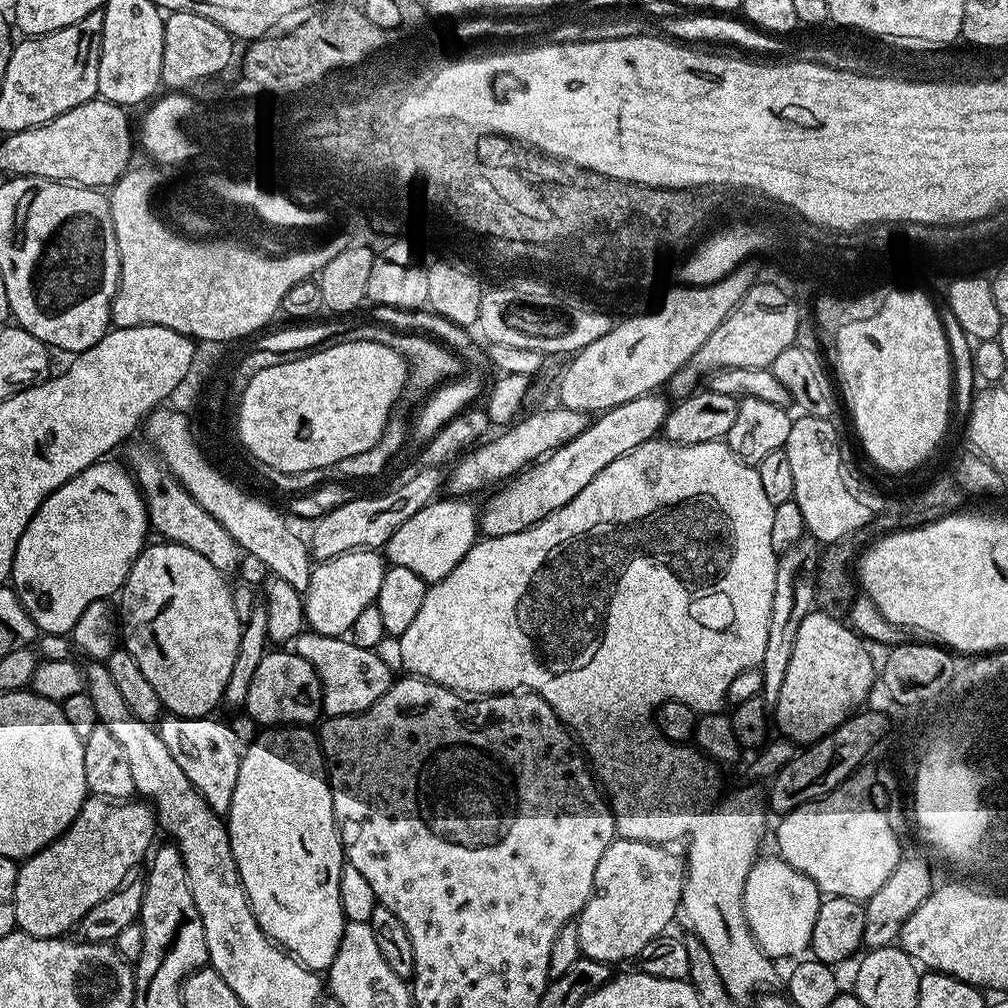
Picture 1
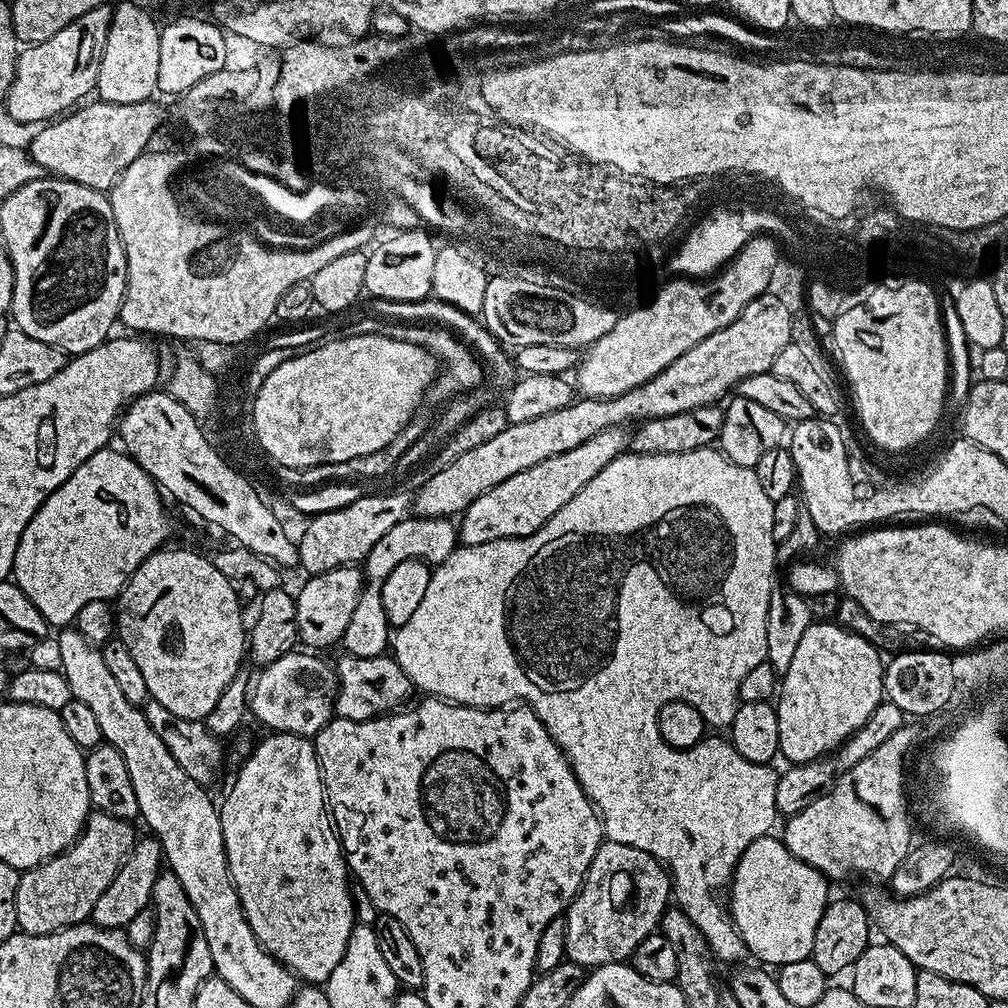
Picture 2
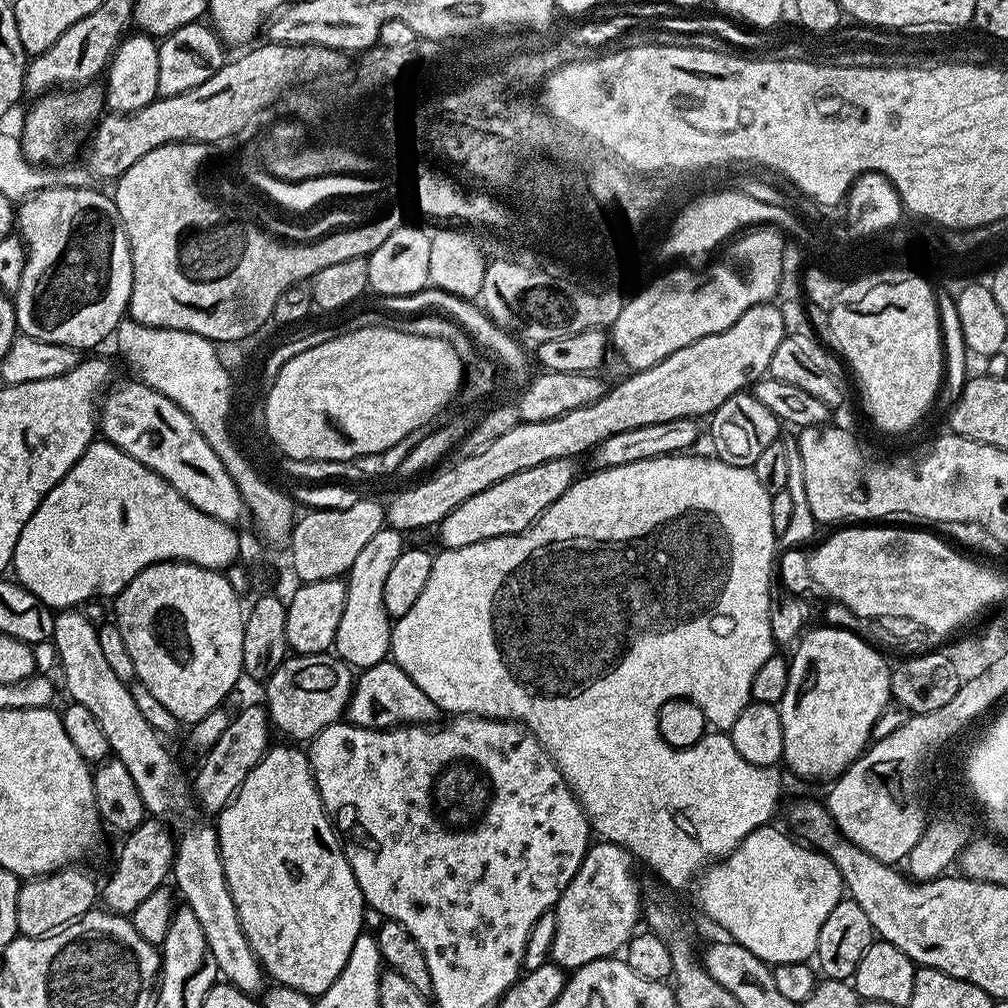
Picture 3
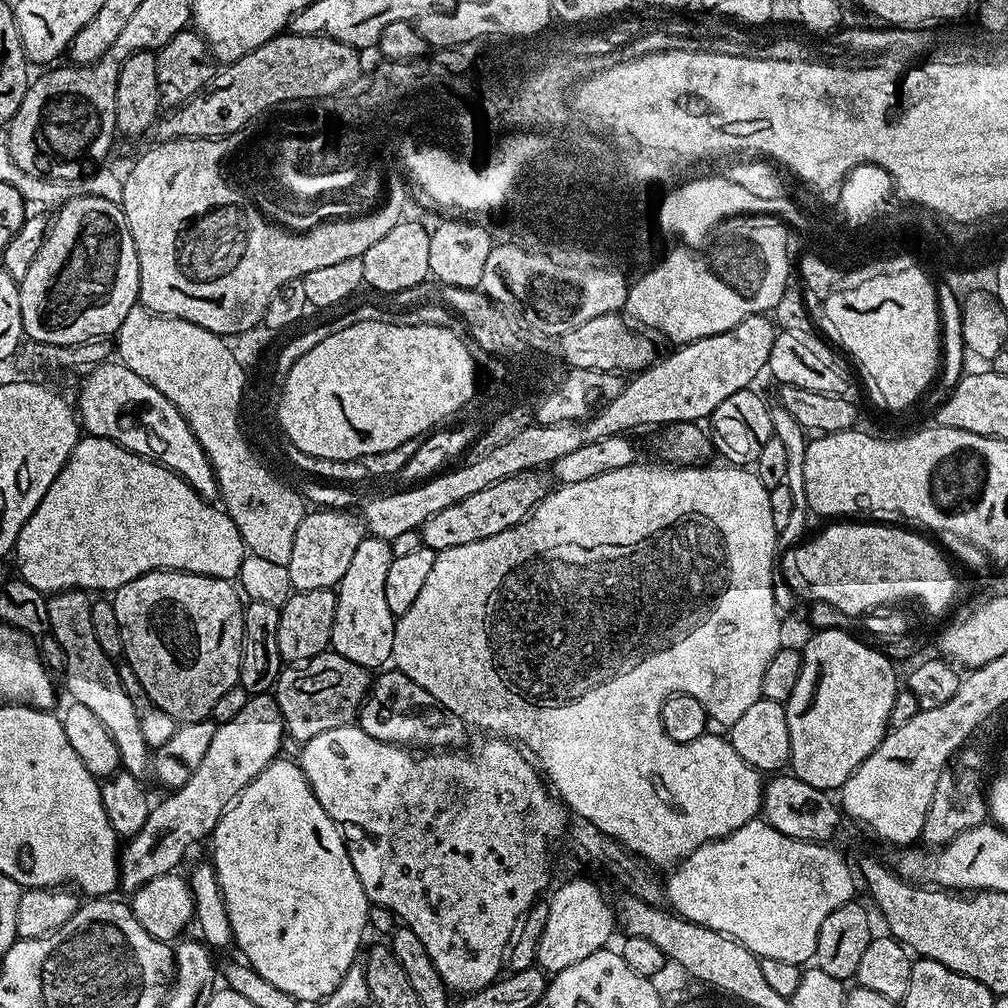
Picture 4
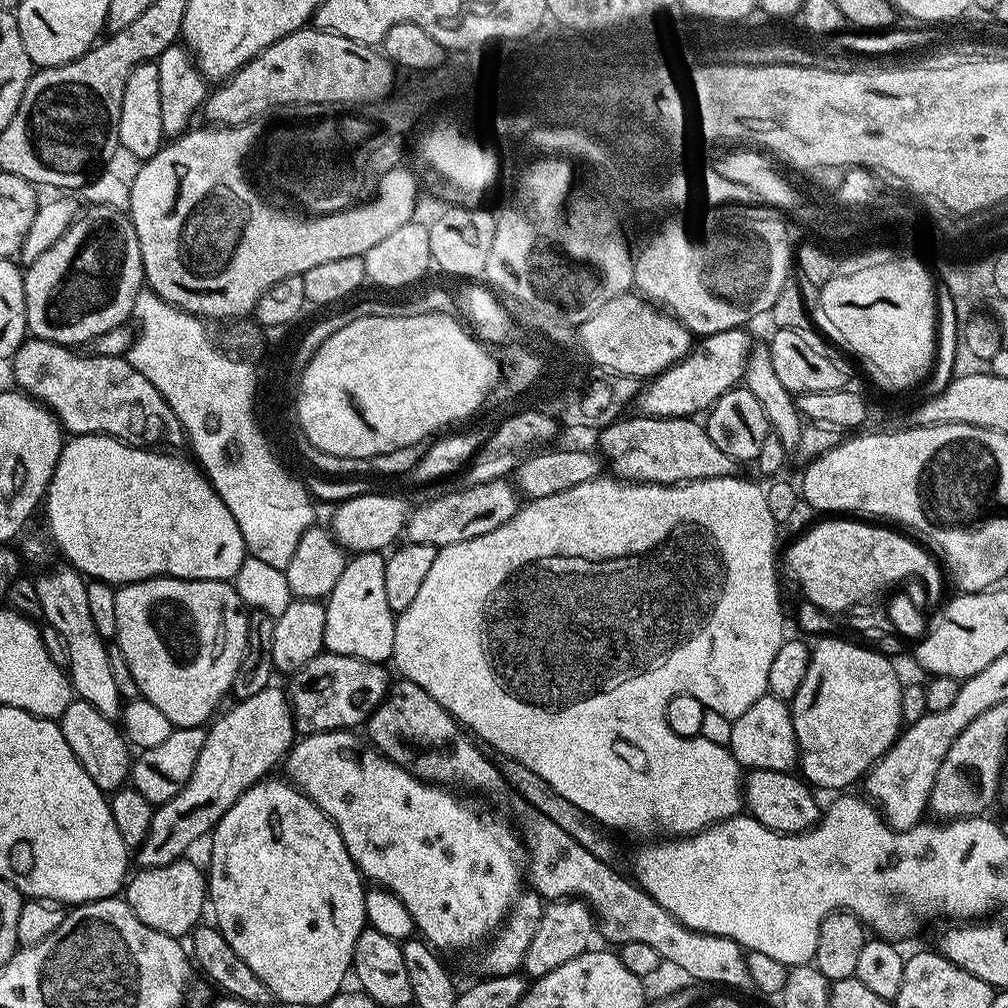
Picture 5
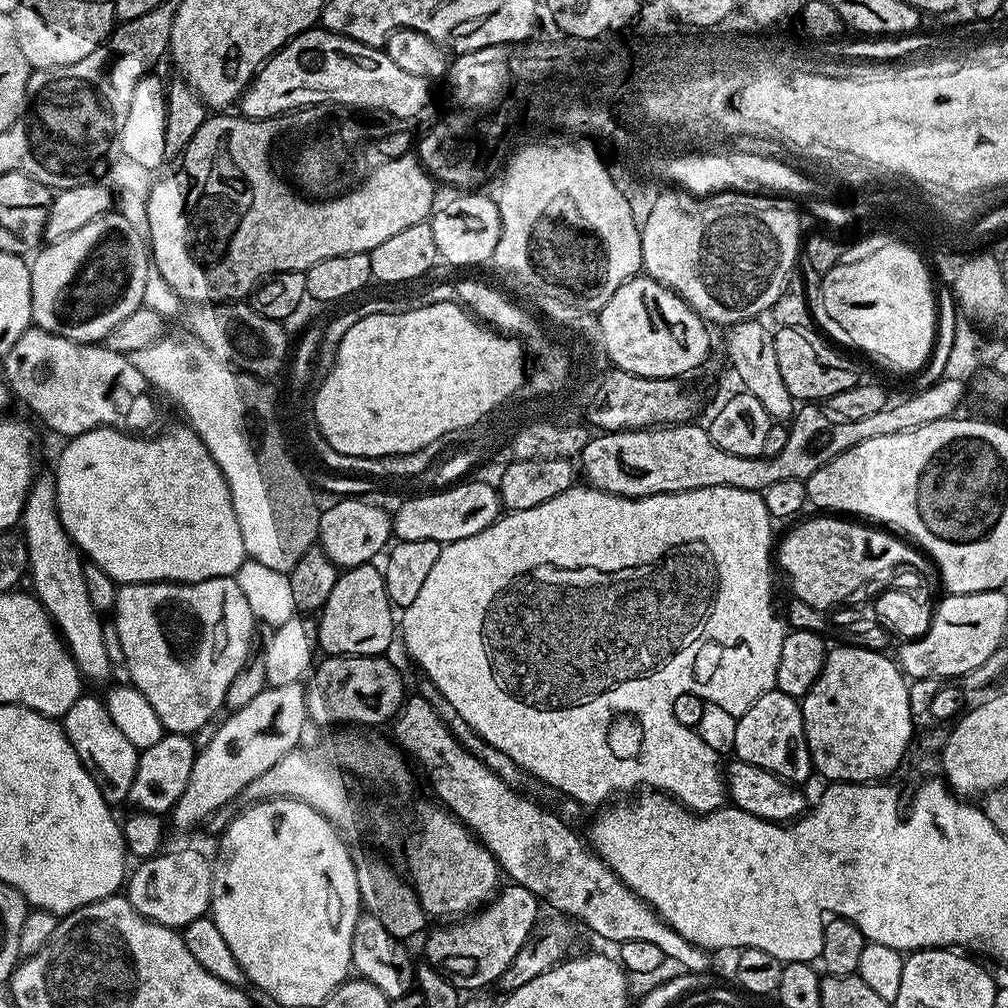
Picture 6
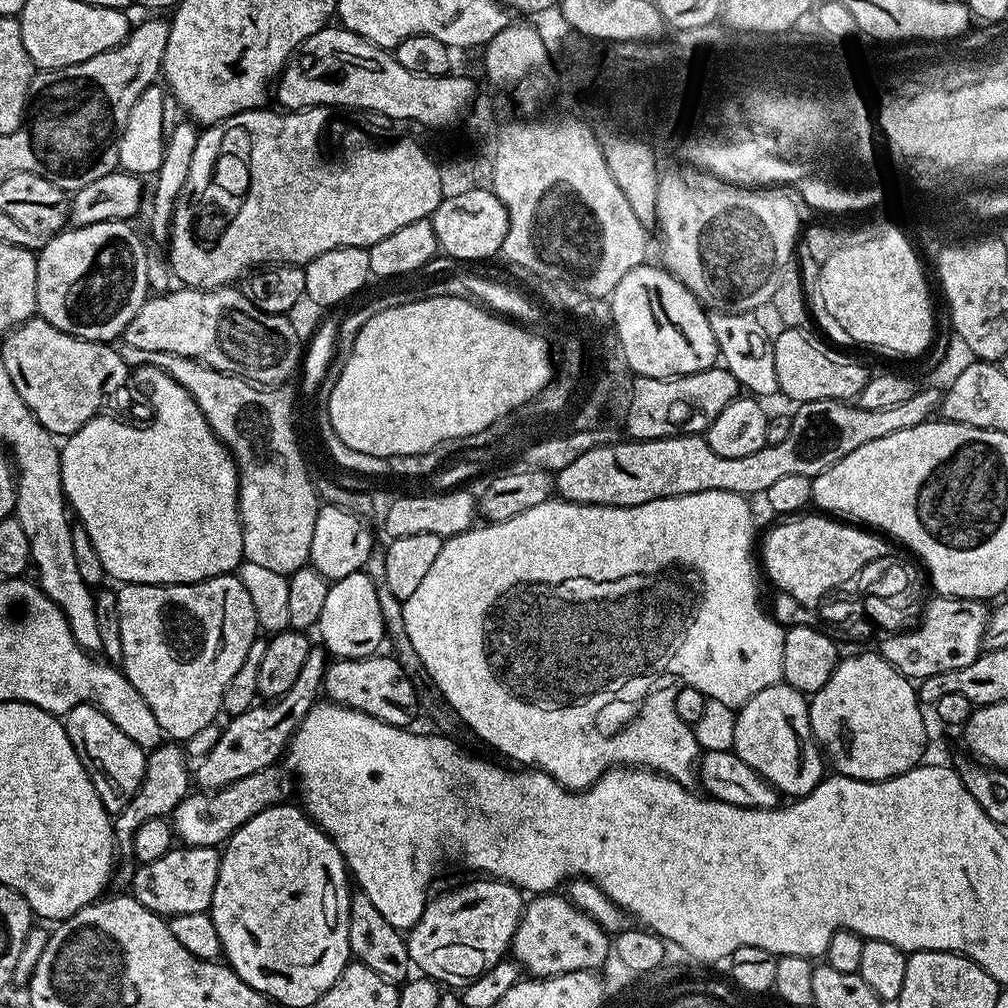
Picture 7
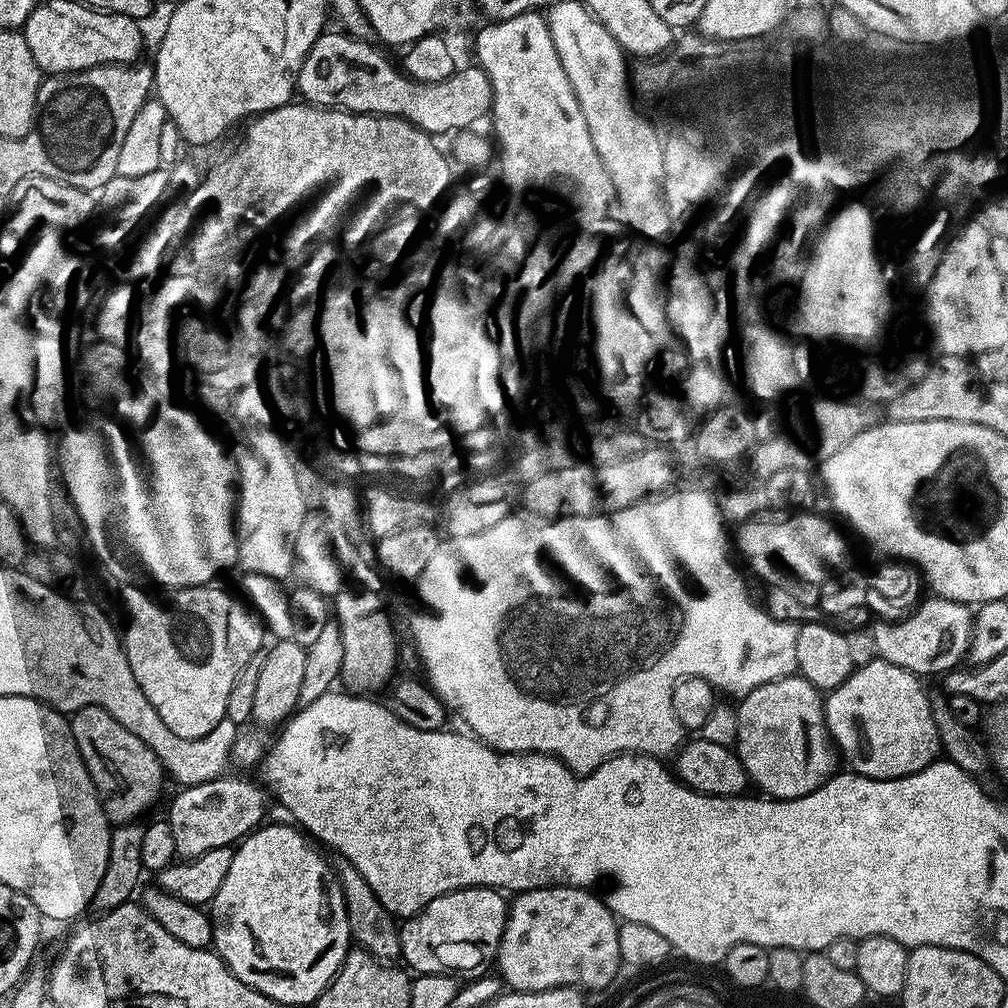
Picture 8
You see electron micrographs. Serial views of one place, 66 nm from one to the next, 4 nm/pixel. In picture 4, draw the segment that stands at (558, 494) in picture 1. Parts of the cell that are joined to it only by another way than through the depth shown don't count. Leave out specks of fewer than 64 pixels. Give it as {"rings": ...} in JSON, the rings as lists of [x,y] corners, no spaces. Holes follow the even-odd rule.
{"rings":[[[533,470],[502,478],[502,482],[494,482],[494,486],[478,490],[478,494],[470,494],[470,498],[462,498],[462,502],[454,502],[454,506],[438,510],[438,514],[426,518],[426,522],[418,529],[419,543],[425,548],[433,548],[437,553],[450,550],[450,546],[466,546],[466,542],[478,542],[518,526],[550,491],[549,481],[544,481],[540,475],[539,471]]]}

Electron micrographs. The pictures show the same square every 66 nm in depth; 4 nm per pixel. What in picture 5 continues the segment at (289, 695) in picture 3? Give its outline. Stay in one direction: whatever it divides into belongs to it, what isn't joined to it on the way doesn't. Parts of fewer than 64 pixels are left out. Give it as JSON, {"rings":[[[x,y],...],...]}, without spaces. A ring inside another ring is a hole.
{"rings":[[[327,650],[320,653],[300,671],[291,677],[290,703],[292,705],[292,718],[297,733],[307,734],[310,732],[338,732],[344,730],[356,730],[363,725],[371,716],[372,712],[384,701],[390,687],[388,672],[383,663],[375,664],[362,658],[334,654]]]}

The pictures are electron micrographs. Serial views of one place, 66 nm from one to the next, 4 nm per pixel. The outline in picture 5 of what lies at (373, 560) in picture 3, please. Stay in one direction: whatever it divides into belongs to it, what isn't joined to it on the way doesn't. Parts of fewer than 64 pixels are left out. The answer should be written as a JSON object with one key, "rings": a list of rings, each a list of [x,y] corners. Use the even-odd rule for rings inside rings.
{"rings":[[[357,552],[345,563],[338,586],[326,597],[325,649],[375,664],[393,659],[396,616],[386,602],[385,557],[379,552]]]}

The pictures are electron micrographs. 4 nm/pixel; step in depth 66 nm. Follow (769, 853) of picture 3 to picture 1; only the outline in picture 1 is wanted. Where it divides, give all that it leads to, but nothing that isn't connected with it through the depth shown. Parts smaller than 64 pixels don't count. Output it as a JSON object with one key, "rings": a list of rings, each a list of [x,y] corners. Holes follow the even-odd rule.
{"rings":[[[761,855],[752,865],[746,878],[746,886],[744,887],[746,922],[748,929],[752,931],[752,937],[755,938],[756,944],[769,958],[777,958],[776,956],[796,958],[809,951],[812,943],[812,931],[814,930],[814,918],[820,909],[822,893],[813,880],[791,868],[787,862],[780,859],[779,855],[771,855]]]}

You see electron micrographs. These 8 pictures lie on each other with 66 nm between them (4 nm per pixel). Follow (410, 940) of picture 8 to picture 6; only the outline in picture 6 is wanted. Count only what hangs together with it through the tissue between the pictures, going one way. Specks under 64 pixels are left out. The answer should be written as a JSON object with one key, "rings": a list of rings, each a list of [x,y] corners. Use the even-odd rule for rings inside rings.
{"rings":[[[509,883],[508,888],[501,887],[487,904],[475,909],[471,914],[455,922],[444,922],[441,928],[427,933],[428,941],[424,944],[427,963],[443,972],[457,988],[461,990],[484,990],[487,984],[495,985],[499,976],[517,957],[518,952],[533,939],[537,931],[536,919],[540,916],[541,901],[526,886]]]}

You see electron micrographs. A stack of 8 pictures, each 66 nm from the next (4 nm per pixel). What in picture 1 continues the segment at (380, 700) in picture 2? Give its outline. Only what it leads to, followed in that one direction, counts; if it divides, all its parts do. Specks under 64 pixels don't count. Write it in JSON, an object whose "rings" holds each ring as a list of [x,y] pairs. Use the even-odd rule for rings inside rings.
{"rings":[[[305,630],[296,637],[294,650],[316,668],[324,699],[323,715],[328,718],[366,711],[382,698],[382,694],[386,694],[386,690],[390,690],[394,679],[390,666],[378,658],[375,650],[359,648],[351,639],[342,636],[323,636]]]}

